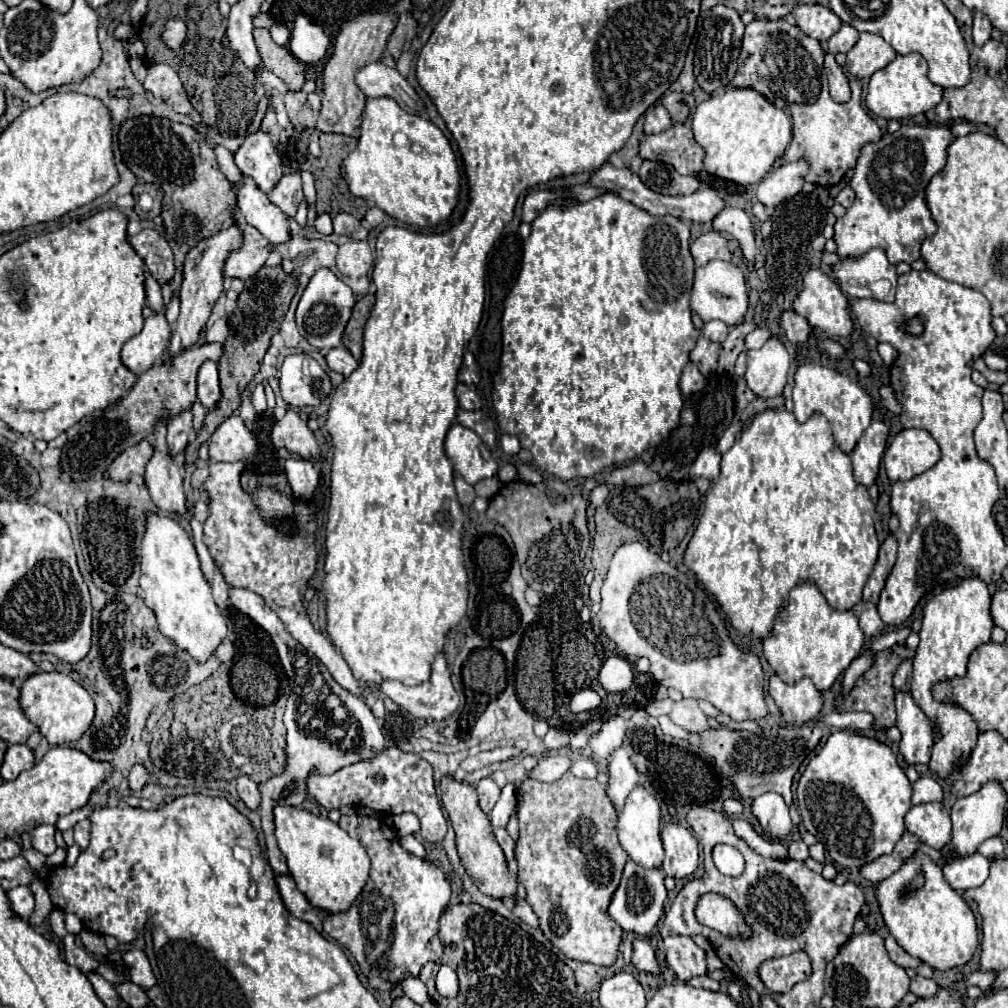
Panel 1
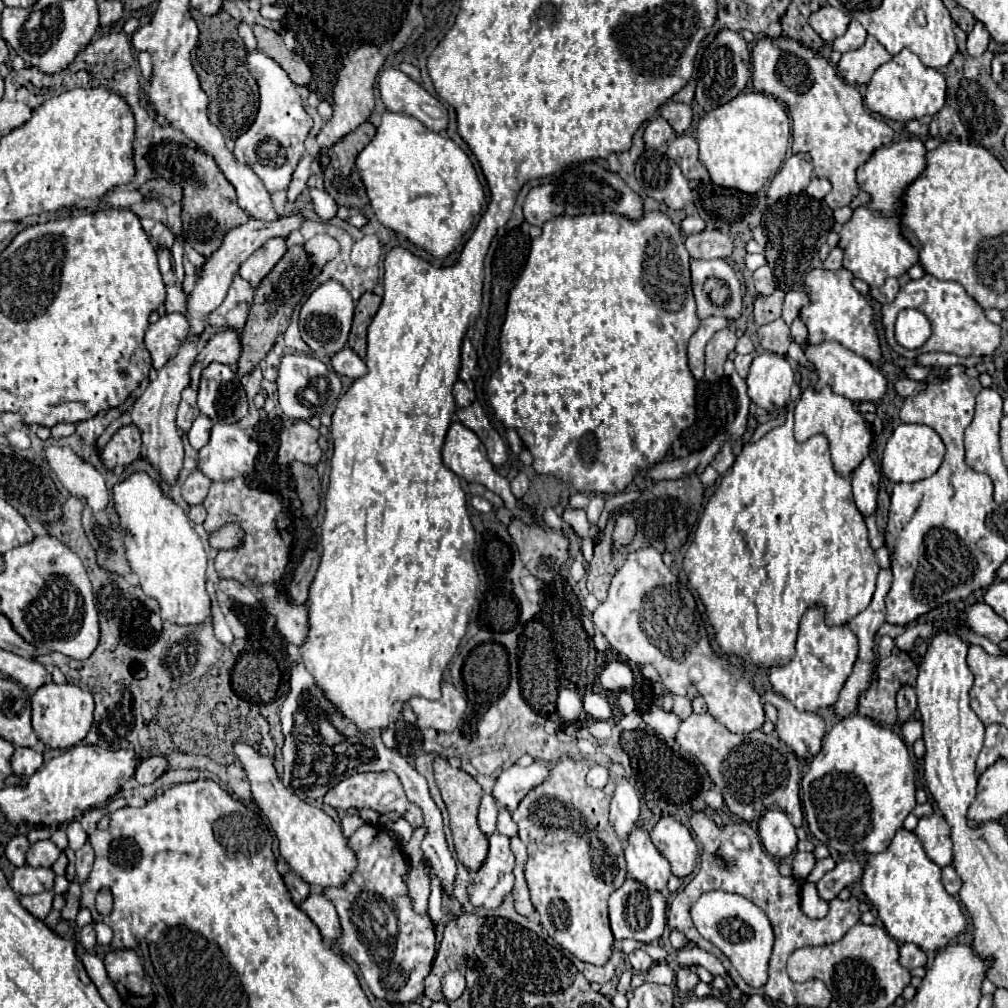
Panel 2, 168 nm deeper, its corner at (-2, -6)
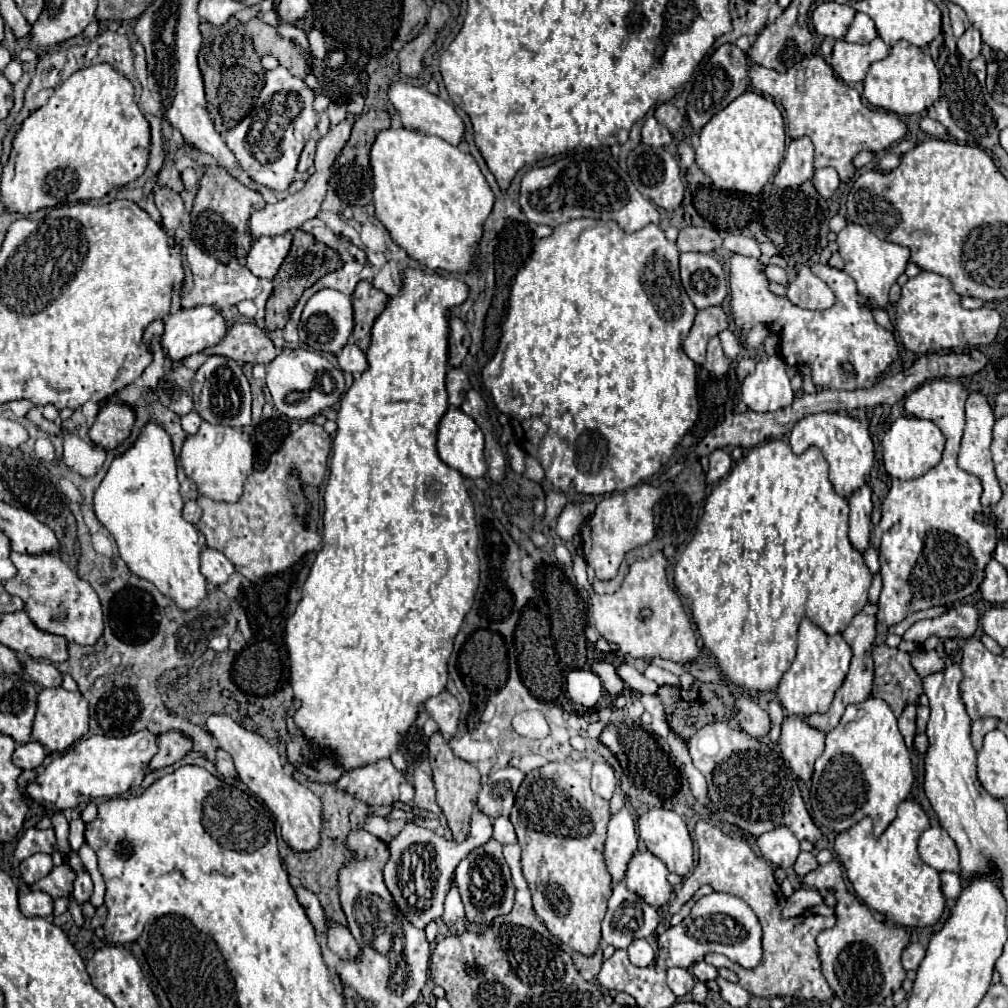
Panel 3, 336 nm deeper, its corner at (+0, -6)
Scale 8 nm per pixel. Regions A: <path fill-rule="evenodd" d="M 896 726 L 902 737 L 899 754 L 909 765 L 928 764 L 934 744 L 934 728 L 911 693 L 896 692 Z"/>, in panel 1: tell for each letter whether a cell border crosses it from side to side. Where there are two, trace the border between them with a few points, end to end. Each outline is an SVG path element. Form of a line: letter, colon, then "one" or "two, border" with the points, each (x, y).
A: one

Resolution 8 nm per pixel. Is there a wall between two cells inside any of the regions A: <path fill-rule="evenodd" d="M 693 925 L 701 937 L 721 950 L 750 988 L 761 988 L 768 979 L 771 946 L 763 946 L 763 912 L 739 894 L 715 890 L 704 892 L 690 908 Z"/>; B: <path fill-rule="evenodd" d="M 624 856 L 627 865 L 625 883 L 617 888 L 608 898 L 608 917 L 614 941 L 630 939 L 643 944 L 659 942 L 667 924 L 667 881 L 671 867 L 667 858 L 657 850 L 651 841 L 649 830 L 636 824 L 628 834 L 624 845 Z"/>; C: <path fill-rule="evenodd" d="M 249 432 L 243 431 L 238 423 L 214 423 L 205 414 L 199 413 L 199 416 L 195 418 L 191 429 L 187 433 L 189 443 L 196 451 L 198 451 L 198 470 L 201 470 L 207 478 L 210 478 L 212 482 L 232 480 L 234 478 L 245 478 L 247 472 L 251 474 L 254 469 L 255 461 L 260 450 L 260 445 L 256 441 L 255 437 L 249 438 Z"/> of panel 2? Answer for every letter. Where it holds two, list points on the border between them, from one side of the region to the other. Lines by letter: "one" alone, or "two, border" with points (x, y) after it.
A: one
B: two, border (627, 876), (640, 881), (650, 889), (666, 894)
C: two, border (214, 423), (211, 426), (208, 441), (197, 450)

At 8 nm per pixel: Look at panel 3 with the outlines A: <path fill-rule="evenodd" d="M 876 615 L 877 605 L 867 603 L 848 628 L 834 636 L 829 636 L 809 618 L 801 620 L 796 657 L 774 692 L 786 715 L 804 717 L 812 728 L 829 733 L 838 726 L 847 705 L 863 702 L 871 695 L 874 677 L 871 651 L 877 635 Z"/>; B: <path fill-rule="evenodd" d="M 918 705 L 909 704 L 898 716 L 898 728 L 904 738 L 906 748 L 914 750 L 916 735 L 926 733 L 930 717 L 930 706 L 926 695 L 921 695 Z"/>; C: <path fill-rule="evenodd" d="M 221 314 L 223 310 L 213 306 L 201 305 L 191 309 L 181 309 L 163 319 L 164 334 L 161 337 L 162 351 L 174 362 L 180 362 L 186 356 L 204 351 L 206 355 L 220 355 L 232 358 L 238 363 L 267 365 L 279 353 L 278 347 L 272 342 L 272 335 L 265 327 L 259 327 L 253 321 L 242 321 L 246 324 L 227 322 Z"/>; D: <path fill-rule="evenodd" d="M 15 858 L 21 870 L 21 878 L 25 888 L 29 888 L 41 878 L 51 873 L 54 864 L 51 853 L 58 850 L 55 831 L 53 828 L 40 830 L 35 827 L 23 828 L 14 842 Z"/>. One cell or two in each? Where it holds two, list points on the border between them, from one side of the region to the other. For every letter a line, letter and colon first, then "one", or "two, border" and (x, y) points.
A: two, border (842, 634), (851, 651), (846, 675), (828, 709), (805, 718)
B: two, border (916, 705), (915, 720), (916, 734)
C: two, border (229, 323), (226, 333), (220, 342), (203, 350)
D: two, border (49, 854), (43, 852), (33, 853), (18, 863)

